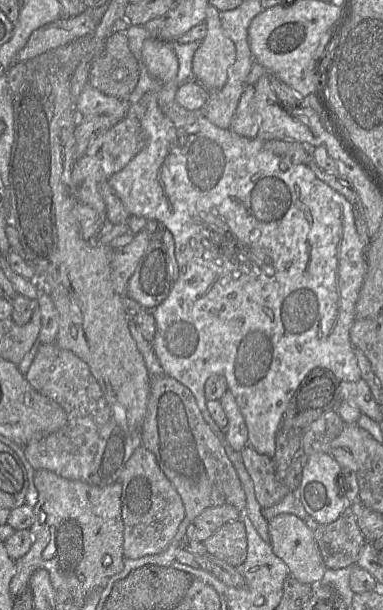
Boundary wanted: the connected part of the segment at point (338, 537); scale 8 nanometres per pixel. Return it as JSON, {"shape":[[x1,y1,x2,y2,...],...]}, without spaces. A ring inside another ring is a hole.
{"shape":[[347,507,340,517,330,524,319,524,312,517,303,521,312,530,324,564,328,569,342,569,357,564,360,553,367,541,358,526,352,507]]}

